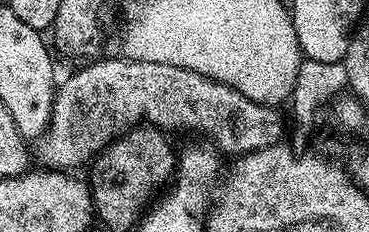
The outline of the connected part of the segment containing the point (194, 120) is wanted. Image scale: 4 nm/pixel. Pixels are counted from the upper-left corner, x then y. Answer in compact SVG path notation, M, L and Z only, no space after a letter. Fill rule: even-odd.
M107 56L99 57L97 60L91 61L83 70L78 70L62 87L57 87L56 93L53 95L50 103L50 123L46 126L46 131L42 133L42 137L37 139L36 146L38 146L38 154L36 150L36 158L38 158L43 167L51 170L60 170L63 172L74 172L77 166L85 167L87 164L94 161L98 154L104 147L109 146L111 142L122 137L127 130L134 126L149 124L157 126L163 132L171 132L170 130L191 130L194 134L203 134L206 138L211 138L213 145L219 151L225 152L227 150L230 156L241 156L244 154L251 154L254 150L263 150L269 146L279 145L283 141L282 138L282 114L281 109L275 108L273 105L257 102L256 100L248 100L248 96L244 96L240 92L236 92L236 88L232 88L228 84L220 84L216 80L212 80L208 76L204 76L200 72L192 72L188 68L176 68L172 64L156 64L155 62L141 62L135 58L127 58L125 56L117 56L118 58L106 58Z

